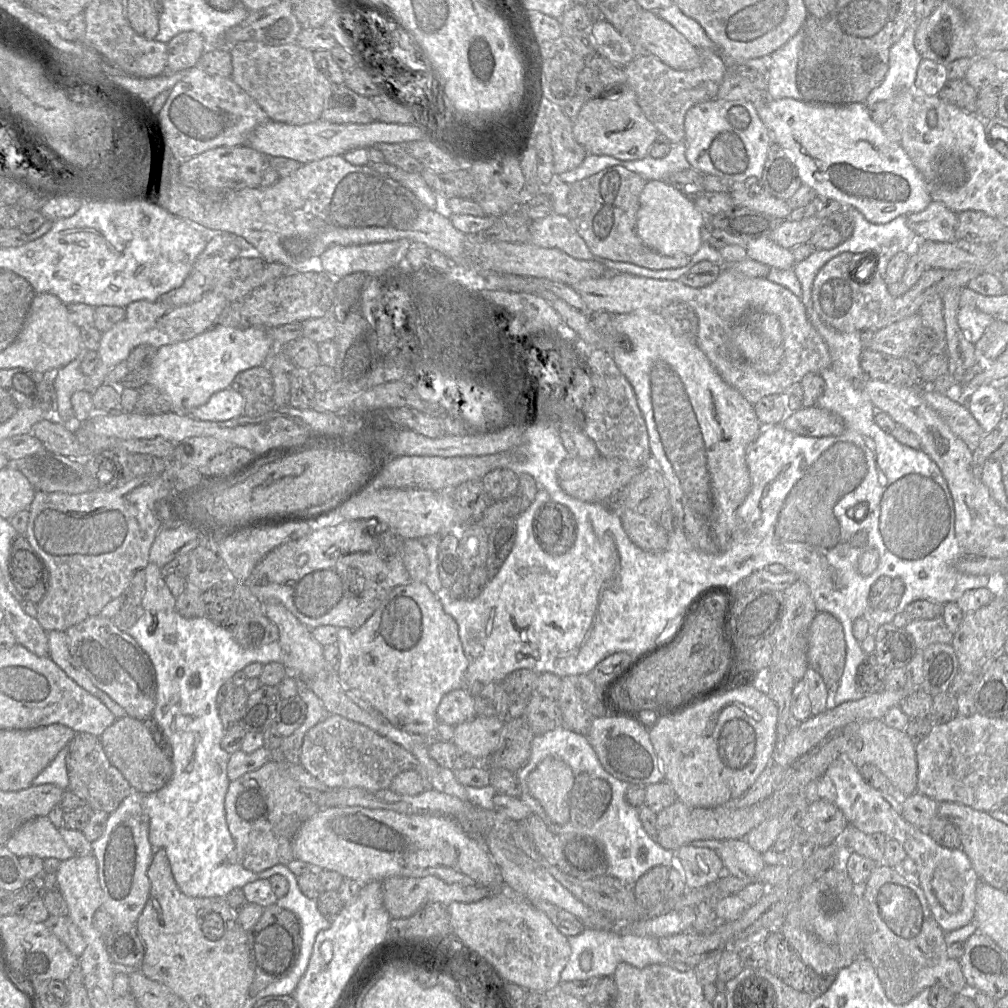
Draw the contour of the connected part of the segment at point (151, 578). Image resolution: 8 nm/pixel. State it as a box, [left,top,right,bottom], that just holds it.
[141,562,176,612]

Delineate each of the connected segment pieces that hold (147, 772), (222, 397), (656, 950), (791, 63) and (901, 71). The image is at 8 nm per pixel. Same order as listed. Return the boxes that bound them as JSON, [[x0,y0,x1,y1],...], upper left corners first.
[[99,715,171,795],[188,388,244,421],[561,928,690,982],[768,27,804,100],[865,24,922,106]]

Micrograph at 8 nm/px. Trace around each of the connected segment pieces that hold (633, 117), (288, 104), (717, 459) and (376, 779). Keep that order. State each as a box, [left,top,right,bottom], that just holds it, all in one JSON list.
[[572,81,659,161],[230,41,333,125],[598,309,762,552],[300,714,431,790]]

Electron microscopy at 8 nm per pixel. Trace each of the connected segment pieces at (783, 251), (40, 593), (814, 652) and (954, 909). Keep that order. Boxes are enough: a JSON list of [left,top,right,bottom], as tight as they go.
[[746,236,795,269],[8,535,49,604],[807,612,846,690],[932,861,963,914]]

